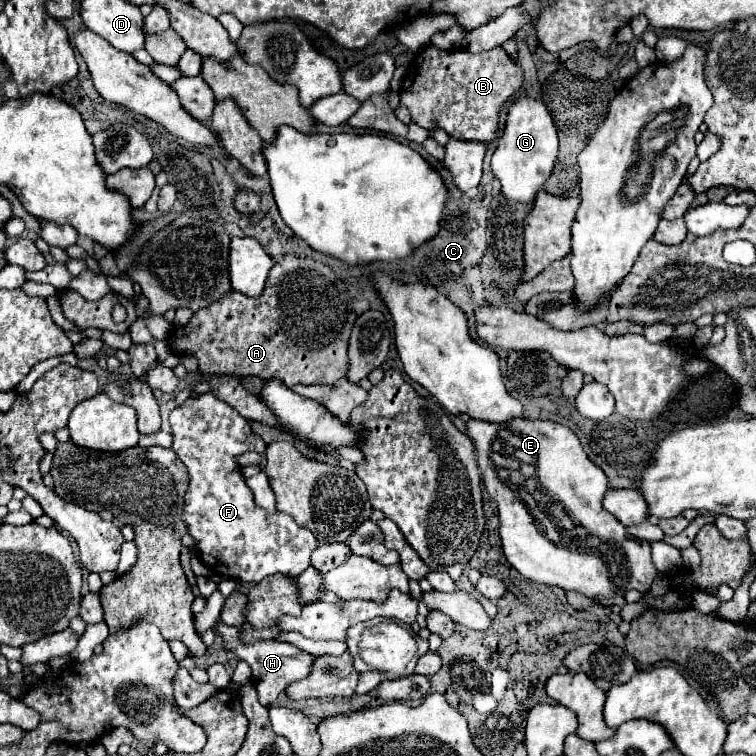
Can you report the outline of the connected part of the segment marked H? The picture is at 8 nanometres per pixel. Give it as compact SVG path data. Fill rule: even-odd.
M218 621L218 633L224 641L224 647L252 667L254 685L258 689L258 699L262 705L268 707L288 687L288 683L292 683L294 679L304 679L310 673L310 667L316 659L314 655L304 653L290 643L278 643L278 641L266 641L266 639L260 639L256 643L244 643L240 639L240 631L242 627L228 627L222 621Z

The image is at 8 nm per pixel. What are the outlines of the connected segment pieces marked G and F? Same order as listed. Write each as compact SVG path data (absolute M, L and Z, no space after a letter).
M520 97L520 99L516 99L508 107L508 117L506 117L504 133L500 137L498 149L492 155L492 171L494 171L496 179L502 183L504 197L510 199L510 201L532 201L534 195L536 195L536 191L550 177L550 173L554 169L556 155L558 155L558 135L556 135L556 127L554 127L552 115L546 109L546 105L540 99L532 99L532 97Z
M204 393L198 399L190 397L186 399L184 405L176 407L170 413L170 425L172 425L172 435L174 435L172 449L190 471L190 487L184 499L186 501L184 523L188 527L188 533L194 539L192 551L200 557L200 561L216 569L222 577L228 577L234 581L250 581L250 583L260 583L264 577L274 575L274 573L296 577L304 569L308 569L310 555L318 547L316 537L308 529L296 525L296 521L290 515L279 511L268 515L262 507L258 507L254 503L252 491L246 485L242 469L236 463L236 457L246 451L262 453L266 449L264 441L252 433L248 421L228 403L216 399L212 393Z

